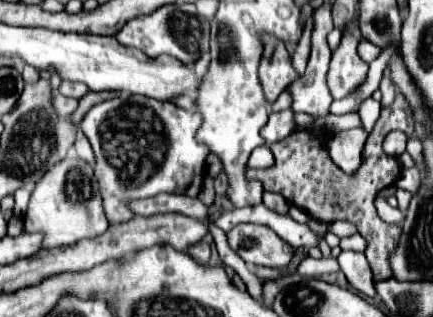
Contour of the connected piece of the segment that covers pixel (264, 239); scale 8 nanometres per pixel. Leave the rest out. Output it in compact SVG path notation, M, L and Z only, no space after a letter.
M238 224L226 232L230 248L246 262L256 266L282 268L292 260L292 246L276 236L268 226Z

